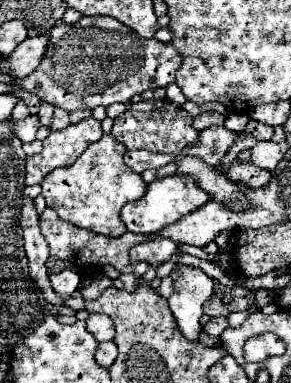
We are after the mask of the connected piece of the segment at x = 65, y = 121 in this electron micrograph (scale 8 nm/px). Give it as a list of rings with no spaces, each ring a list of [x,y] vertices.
[[[62,108],[54,110],[54,118],[52,118],[52,130],[60,130],[70,125],[69,112],[64,112]]]

